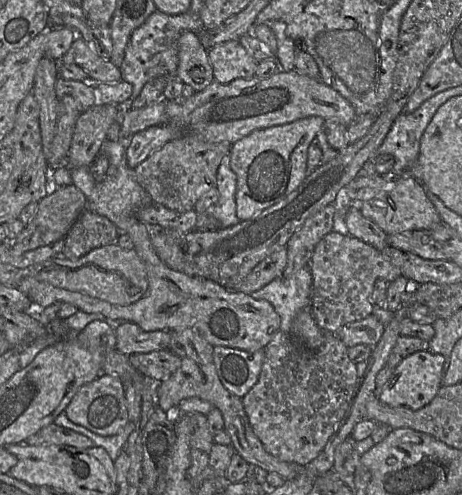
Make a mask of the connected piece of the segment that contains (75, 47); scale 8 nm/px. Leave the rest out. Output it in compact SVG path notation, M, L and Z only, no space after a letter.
M77 35L69 50L57 62L80 66L88 74L90 84L118 83L122 80L120 69L109 59L100 57L82 37Z

